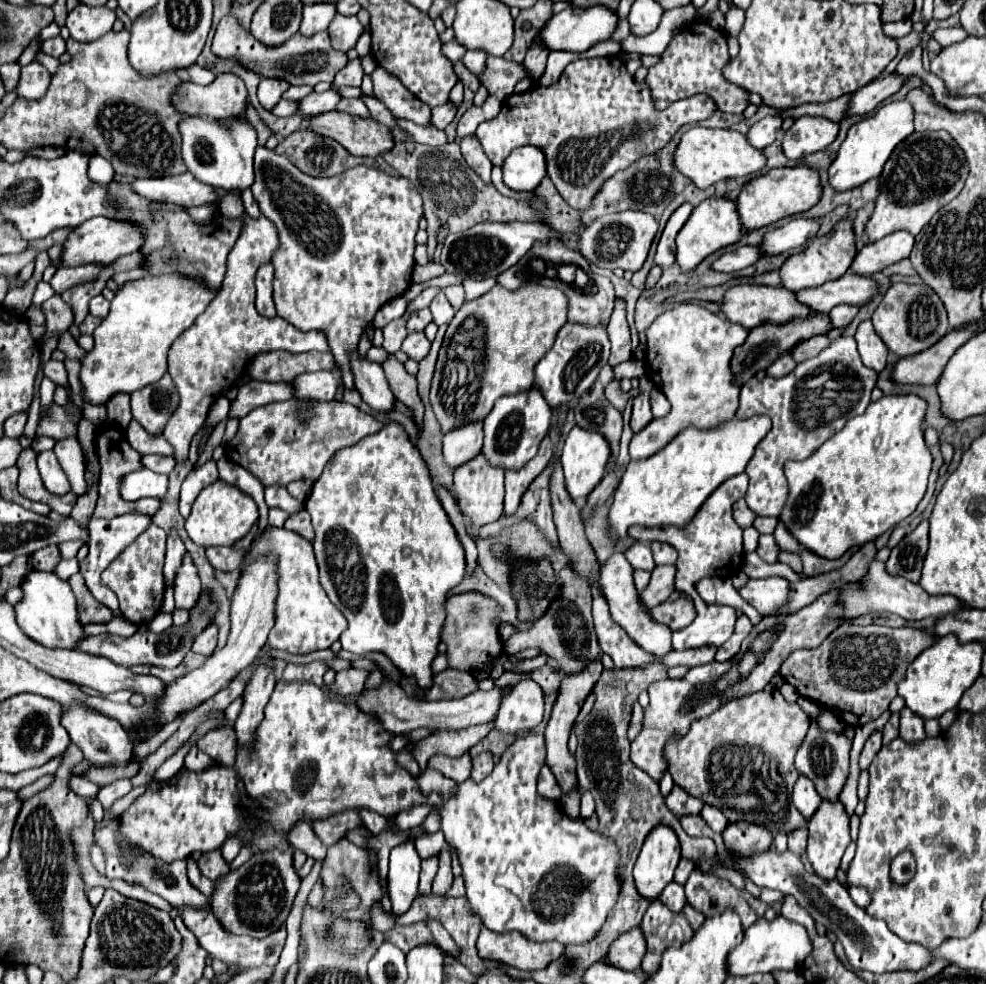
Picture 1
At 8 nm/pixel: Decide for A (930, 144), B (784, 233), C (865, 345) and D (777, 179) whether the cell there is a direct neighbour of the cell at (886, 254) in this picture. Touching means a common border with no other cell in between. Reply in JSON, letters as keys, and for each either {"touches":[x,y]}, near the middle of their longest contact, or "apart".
{"A":{"touches":[892,233]},"B":"apart","C":"apart","D":"apart"}

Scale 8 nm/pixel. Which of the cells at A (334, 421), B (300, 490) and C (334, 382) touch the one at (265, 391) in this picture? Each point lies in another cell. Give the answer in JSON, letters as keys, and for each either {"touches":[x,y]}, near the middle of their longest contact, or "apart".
{"A":{"touches":[266,404]},"B":"apart","C":{"touches":[294,387]}}

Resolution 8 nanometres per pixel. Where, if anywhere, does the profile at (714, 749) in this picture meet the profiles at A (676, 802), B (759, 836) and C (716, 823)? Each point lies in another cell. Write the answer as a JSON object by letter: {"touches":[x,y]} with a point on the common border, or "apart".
{"A":{"touches":[689,793]},"B":{"touches":[753,823]},"C":{"touches":[718,810]}}

